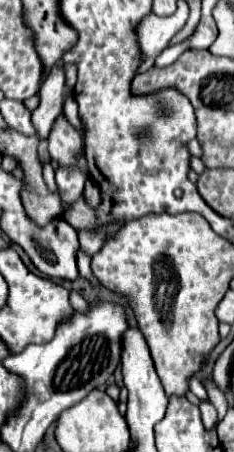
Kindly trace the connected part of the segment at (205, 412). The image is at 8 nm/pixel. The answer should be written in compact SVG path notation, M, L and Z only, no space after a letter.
M201 402L201 418L203 418L203 424L207 430L213 430L217 426L217 410L211 402Z

